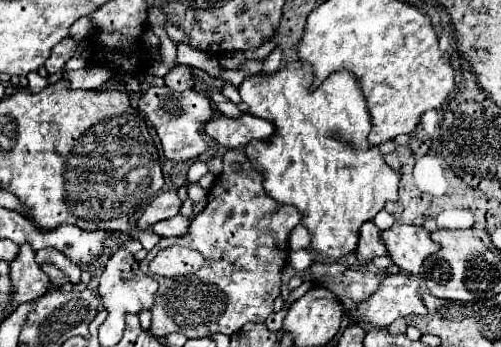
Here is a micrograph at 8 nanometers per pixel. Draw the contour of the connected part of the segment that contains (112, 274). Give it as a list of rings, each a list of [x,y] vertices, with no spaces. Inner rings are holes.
[[[119,248],[107,262],[101,278],[99,278],[99,288],[97,288],[97,294],[101,298],[101,304],[103,308],[113,314],[113,312],[119,312],[119,314],[137,314],[141,310],[149,310],[153,306],[153,296],[157,292],[157,282],[149,276],[145,276],[141,270],[139,270],[139,264],[135,262],[133,254],[129,254],[125,248]]]

